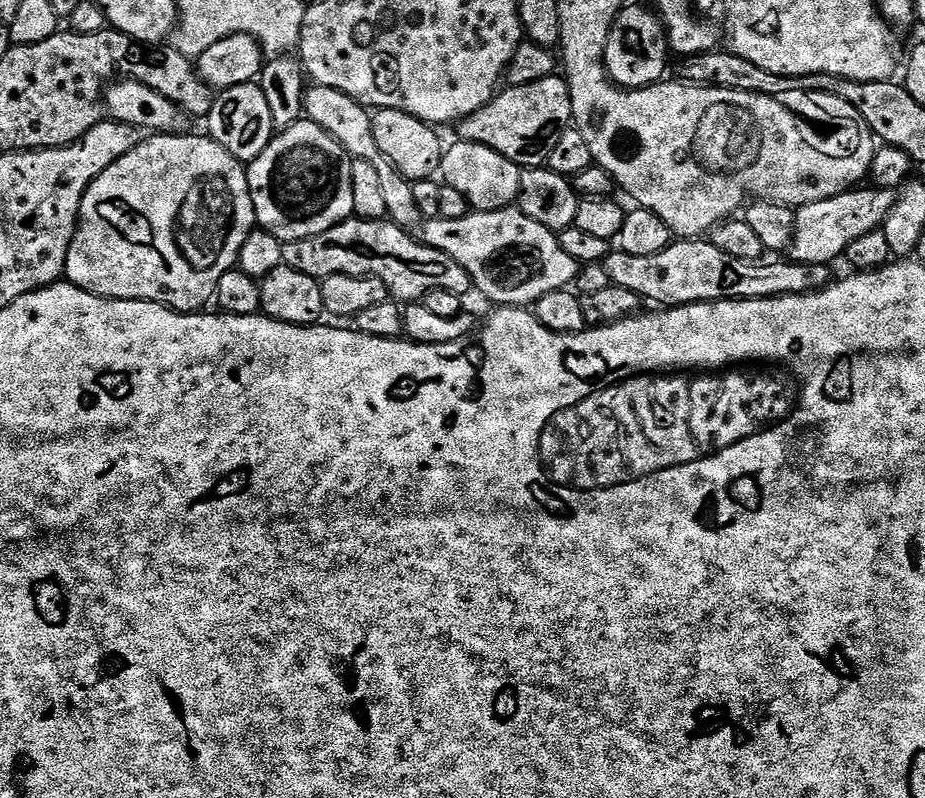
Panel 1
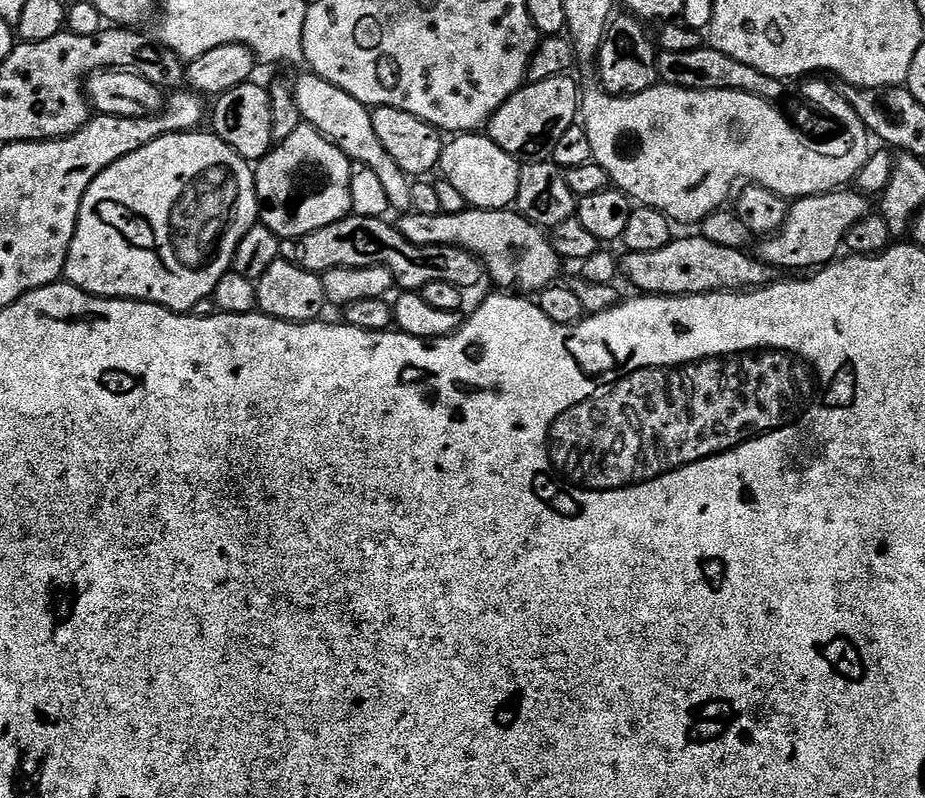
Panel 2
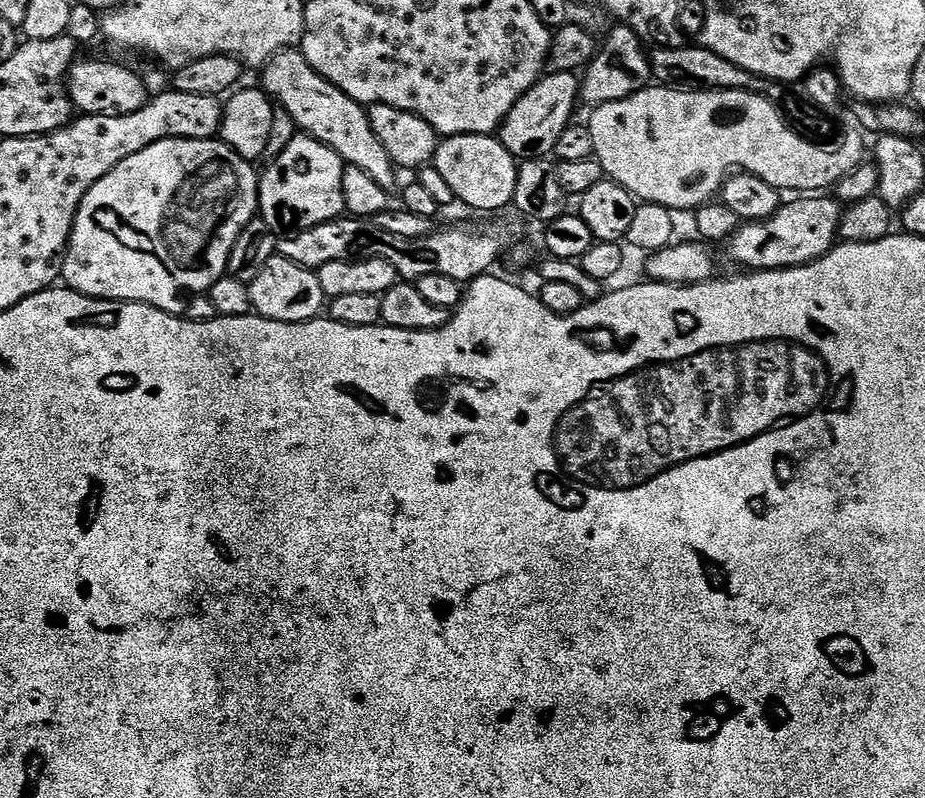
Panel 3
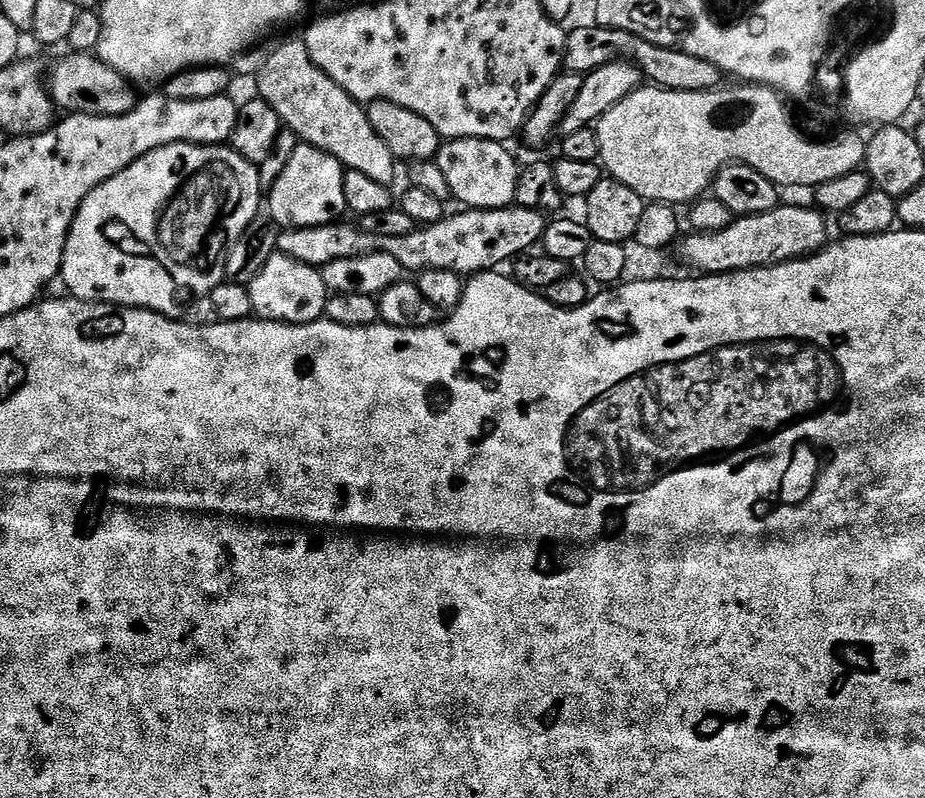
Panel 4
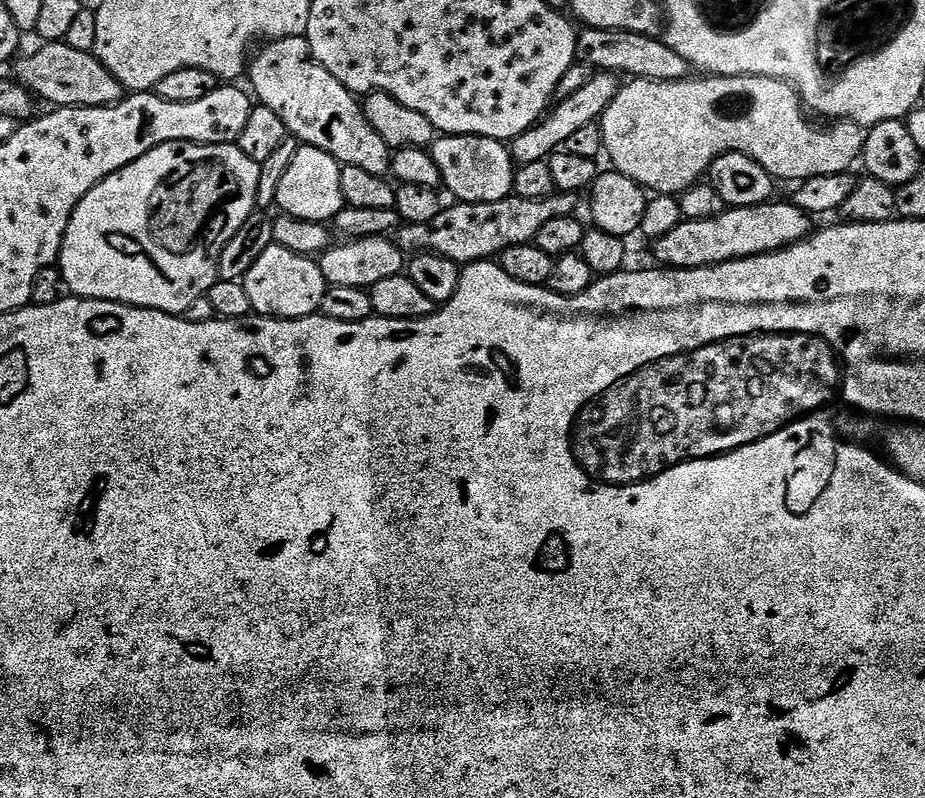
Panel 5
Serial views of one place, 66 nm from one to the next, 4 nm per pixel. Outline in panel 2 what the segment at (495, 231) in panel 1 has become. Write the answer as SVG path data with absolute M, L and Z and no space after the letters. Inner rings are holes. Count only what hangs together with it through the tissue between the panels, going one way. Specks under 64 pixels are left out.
M469 207L458 214L440 211L437 216L410 211L403 213L399 220L398 227L402 238L406 238L412 244L418 246L442 244L445 248L465 248L483 265L487 279L489 281L492 279L500 287L497 289L508 294L532 294L528 292L539 294L555 281L552 279L559 274L562 267L560 255L556 253L554 246L550 246L547 235L515 210L487 212L485 208Z

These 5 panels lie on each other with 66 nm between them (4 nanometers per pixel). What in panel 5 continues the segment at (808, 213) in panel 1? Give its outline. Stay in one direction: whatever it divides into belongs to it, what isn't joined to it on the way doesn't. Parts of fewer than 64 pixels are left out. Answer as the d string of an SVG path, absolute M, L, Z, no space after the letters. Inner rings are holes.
M778 200L758 206L725 207L724 212L714 218L681 220L670 234L662 234L662 238L654 241L655 263L665 268L712 268L722 262L789 248L810 234L810 217L795 202L787 204Z

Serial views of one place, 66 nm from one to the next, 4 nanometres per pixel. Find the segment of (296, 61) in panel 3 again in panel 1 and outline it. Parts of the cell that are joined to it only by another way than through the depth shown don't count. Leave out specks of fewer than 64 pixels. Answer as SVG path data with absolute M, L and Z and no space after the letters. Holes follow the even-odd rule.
M312 86L304 93L304 111L307 119L313 120L315 124L322 126L322 130L330 133L347 150L349 156L357 160L368 160L374 166L374 170L378 170L378 178L382 181L382 191L388 211L387 219L405 230L421 223L422 217L418 205L414 202L412 181L406 179L402 174L398 174L398 170L390 162L390 158L386 158L386 154L382 154L378 150L378 146L374 142L374 130L369 109L338 90Z

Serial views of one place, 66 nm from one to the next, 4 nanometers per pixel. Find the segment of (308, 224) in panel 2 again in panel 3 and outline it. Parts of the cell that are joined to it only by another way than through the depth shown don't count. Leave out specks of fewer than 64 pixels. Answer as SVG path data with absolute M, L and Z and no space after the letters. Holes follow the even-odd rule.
M298 134L267 165L260 181L259 219L270 226L277 234L291 234L325 224L343 217L344 199L342 198L342 174L346 167L344 160L334 150L318 142L313 136Z

